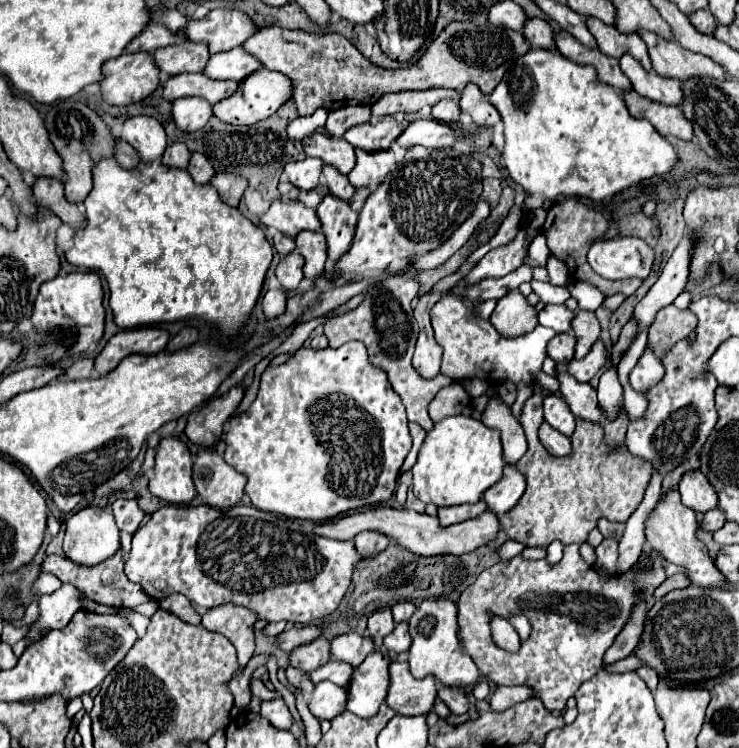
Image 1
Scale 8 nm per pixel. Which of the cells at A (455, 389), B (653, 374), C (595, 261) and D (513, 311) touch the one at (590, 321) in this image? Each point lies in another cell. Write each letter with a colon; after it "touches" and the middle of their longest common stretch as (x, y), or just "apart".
A: apart
B: apart
C: apart
D: apart

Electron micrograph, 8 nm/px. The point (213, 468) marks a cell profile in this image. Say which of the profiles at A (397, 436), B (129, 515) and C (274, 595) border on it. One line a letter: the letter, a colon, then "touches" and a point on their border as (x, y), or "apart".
A: touches (237, 471)
B: apart
C: touches (218, 507)

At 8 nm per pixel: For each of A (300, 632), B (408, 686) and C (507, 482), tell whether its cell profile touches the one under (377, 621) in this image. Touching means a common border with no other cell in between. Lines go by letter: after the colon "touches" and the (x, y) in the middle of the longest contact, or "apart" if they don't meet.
A: apart
B: apart
C: apart

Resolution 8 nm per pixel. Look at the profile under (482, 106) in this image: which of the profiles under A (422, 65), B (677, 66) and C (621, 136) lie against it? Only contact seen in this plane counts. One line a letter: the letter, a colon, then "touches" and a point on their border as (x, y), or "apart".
A: touches (477, 87)
B: apart
C: touches (495, 109)

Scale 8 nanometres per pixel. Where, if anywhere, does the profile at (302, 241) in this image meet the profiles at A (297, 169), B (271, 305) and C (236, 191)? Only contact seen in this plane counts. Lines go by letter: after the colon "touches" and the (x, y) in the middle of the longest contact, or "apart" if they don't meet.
A: apart
B: apart
C: apart

